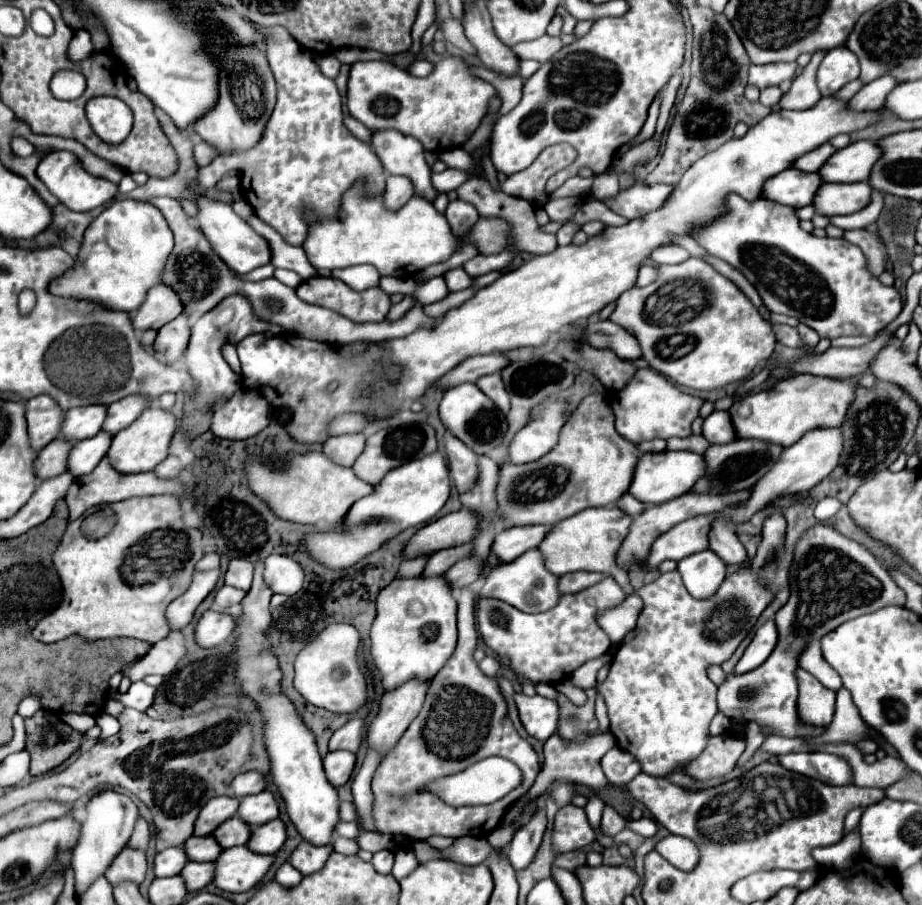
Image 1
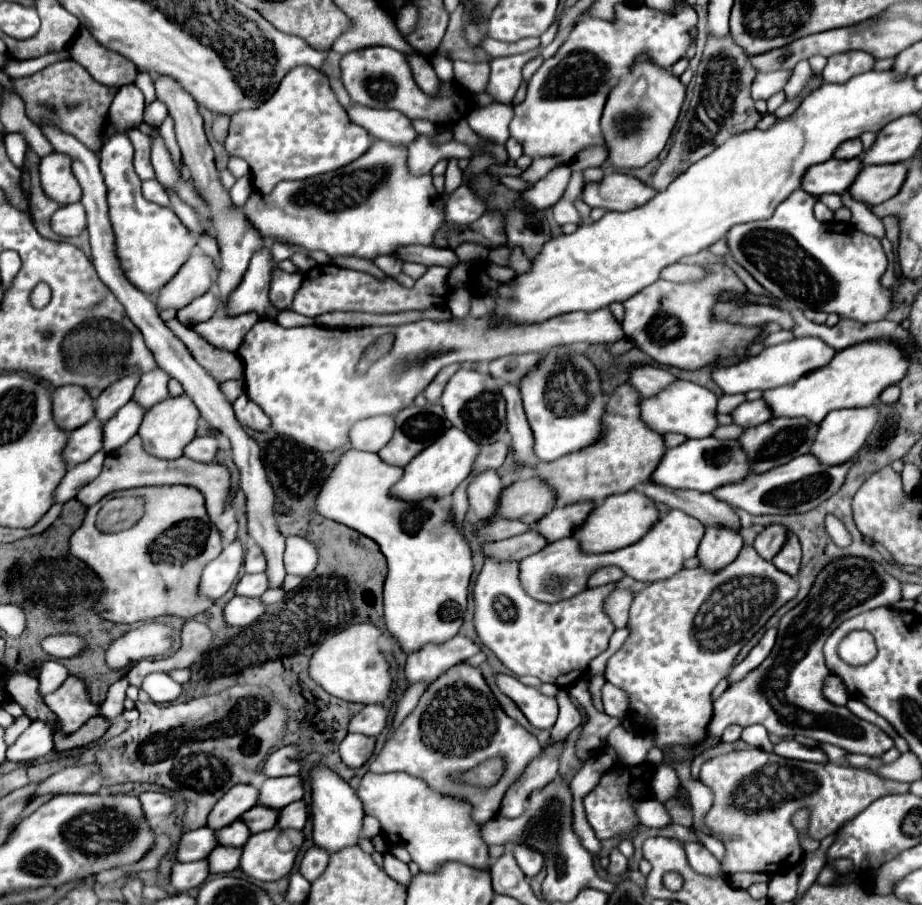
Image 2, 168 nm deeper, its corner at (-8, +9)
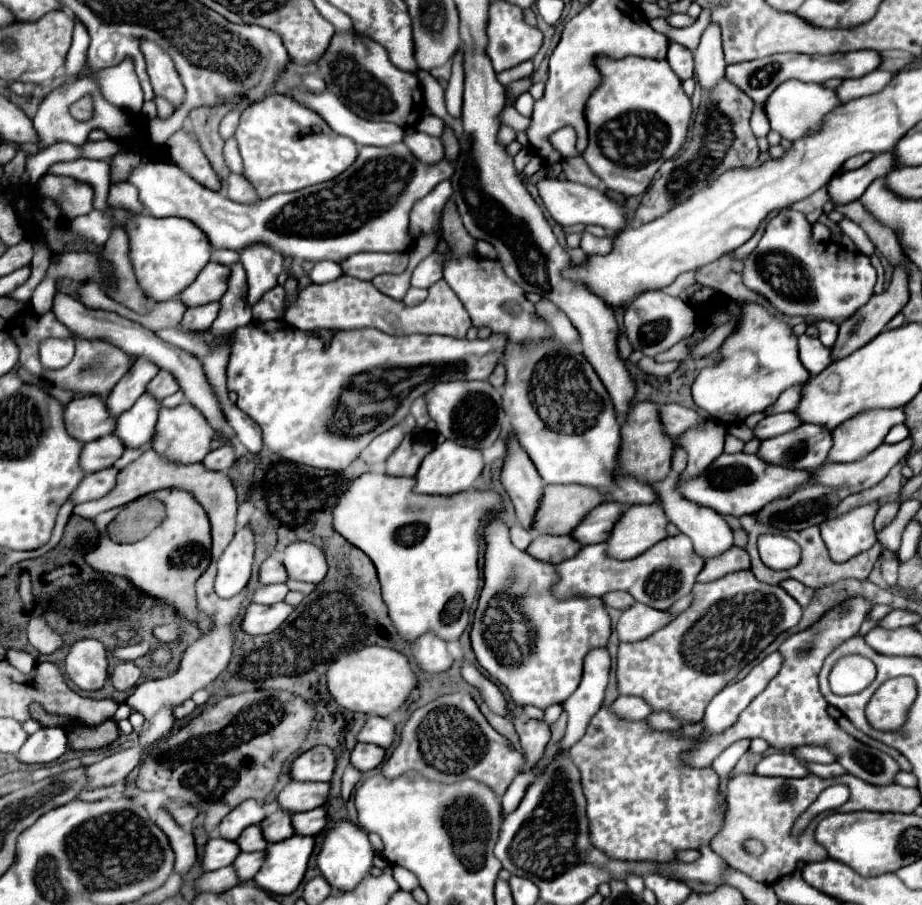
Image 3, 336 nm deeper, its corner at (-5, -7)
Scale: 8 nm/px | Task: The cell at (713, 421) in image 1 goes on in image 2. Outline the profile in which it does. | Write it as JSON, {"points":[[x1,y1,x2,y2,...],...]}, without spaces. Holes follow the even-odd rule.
{"points":[[755,400,755,402,743,402,731,416,733,416,735,424,739,424,743,428,751,428,751,426,759,426,759,424,771,420,773,412,767,406,767,402]]}

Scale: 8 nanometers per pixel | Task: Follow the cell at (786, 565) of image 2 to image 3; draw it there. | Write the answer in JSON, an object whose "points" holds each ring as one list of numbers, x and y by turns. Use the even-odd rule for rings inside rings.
{"points":[[782,580,780,582,780,586,794,598,794,600,798,600,802,606,806,606,808,602,810,602,810,598,812,598,812,588,808,588,808,586,804,586,804,584,800,584,798,580]]}

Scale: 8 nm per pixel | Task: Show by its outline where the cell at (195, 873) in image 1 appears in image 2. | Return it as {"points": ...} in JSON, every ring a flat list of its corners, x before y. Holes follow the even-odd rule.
{"points":[[217,846,215,852,211,852,211,856,207,858,211,864,211,874,229,874,235,868,239,868,241,854,243,854,243,848]]}

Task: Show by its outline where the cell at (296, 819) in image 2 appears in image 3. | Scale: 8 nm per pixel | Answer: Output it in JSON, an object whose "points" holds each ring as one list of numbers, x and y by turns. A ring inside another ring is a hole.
{"points":[[314,808,310,812,298,812,292,816,294,834,300,836,314,836,326,826,326,812,324,808]]}

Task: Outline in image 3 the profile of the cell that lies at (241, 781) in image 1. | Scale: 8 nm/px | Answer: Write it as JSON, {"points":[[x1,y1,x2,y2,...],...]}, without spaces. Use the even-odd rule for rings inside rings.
{"points":[[314,746,290,764,290,778,294,782,328,782,334,772,334,760,330,748]]}

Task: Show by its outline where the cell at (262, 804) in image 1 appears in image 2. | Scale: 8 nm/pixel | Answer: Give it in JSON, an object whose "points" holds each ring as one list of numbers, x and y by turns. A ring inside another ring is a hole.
{"points":[[299,776,267,778,261,786,259,804,267,804,269,808,285,808,287,804,301,800,303,794,305,794,305,788]]}

